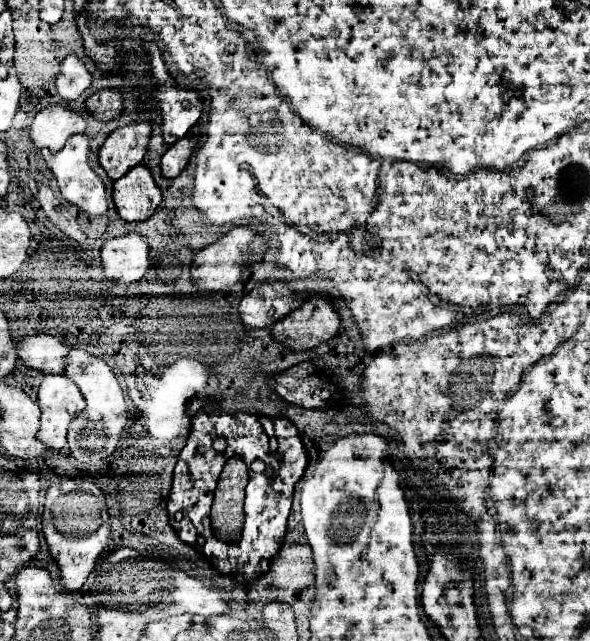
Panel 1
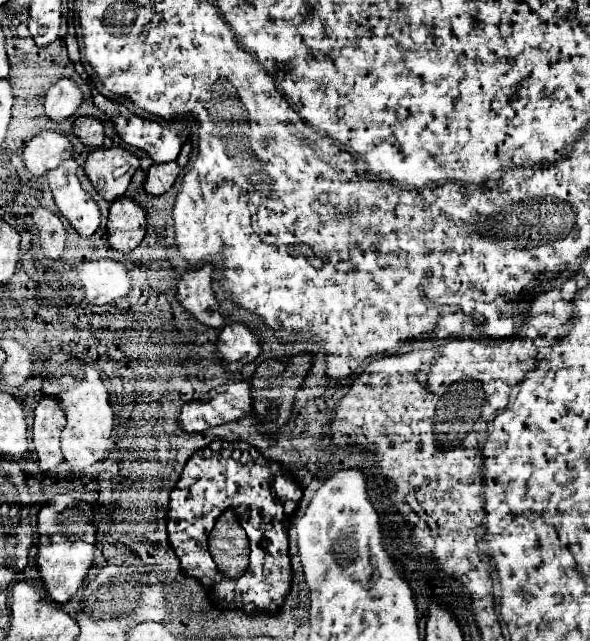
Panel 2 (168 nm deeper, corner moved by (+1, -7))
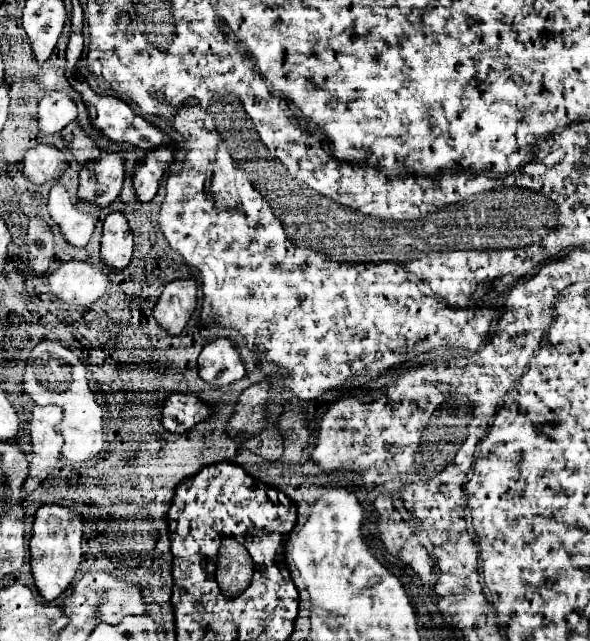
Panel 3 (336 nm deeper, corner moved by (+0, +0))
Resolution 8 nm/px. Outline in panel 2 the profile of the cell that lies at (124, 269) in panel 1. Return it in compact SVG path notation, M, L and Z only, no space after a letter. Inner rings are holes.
M111 260L83 262L77 266L79 288L85 290L89 304L113 304L117 298L125 296L131 288L129 270Z

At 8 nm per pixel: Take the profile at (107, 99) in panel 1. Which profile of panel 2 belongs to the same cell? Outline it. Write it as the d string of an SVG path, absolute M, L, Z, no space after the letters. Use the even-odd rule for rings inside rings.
M83 116L83 118L75 120L73 134L77 138L81 138L81 142L85 146L89 146L89 148L101 148L103 140L105 140L103 124L99 120L95 120L95 118L89 118L89 116Z

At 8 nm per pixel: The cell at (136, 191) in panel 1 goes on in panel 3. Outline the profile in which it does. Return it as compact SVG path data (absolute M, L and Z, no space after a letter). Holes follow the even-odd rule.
M120 211L110 213L104 219L104 235L100 249L102 261L114 269L122 269L130 263L132 247L134 247L134 235L130 231L128 219Z

